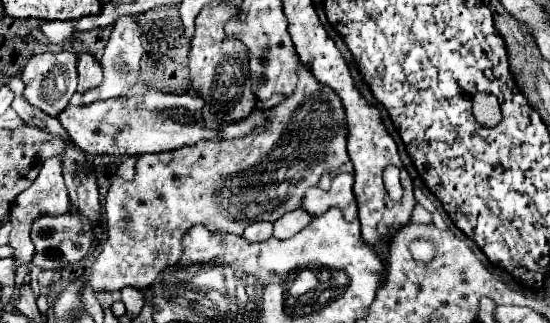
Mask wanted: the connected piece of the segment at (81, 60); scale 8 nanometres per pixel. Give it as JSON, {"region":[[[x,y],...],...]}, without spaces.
{"region":[[[84,53],[78,57],[78,93],[84,93],[102,83],[100,61]]]}

